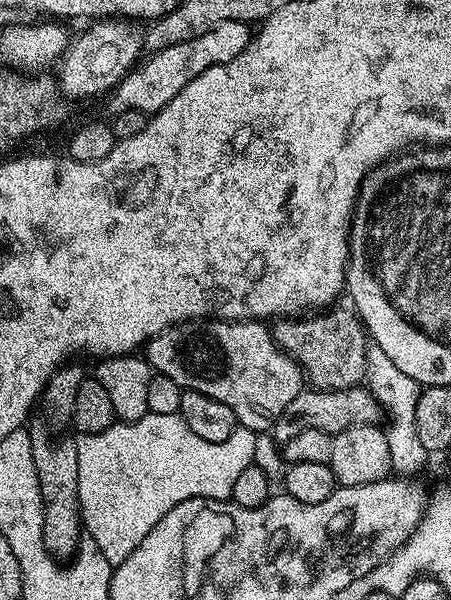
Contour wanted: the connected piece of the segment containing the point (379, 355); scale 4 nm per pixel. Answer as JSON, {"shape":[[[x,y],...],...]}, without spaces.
{"shape":[[[370,345],[366,349],[366,377],[368,389],[376,397],[379,408],[390,414],[390,420],[384,423],[386,440],[388,441],[388,461],[390,470],[398,477],[414,477],[426,467],[428,453],[424,445],[420,445],[420,437],[416,433],[414,414],[416,413],[416,401],[420,385],[408,373],[400,373],[396,365],[384,353],[384,349]]]}

